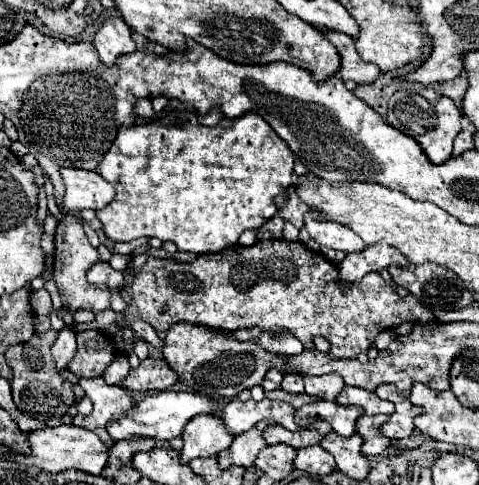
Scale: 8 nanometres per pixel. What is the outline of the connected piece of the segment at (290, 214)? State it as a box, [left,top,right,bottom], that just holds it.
[281,184,310,227]

